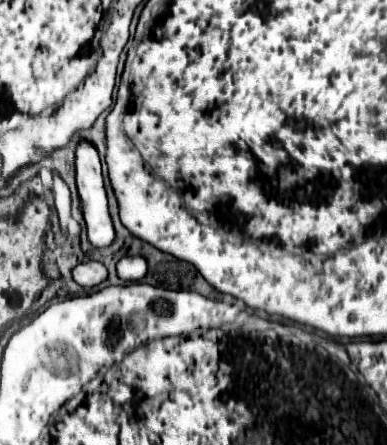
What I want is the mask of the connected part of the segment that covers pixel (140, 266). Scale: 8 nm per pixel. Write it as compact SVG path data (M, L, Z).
M126 256L122 258L118 264L118 276L122 280L128 280L128 282L134 282L134 280L142 280L146 270L148 270L148 264L142 256Z

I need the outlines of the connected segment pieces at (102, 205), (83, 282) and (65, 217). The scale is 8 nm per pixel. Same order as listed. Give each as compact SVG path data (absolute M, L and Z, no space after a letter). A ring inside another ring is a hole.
M88 142L78 144L78 150L76 150L76 184L78 184L80 202L82 202L82 216L84 216L84 222L86 222L88 242L94 248L100 248L100 250L108 248L116 240L116 232L114 232L114 226L112 226L110 210L108 210L108 196L106 196L106 188L104 188L104 180L102 180L100 158L98 158L96 148Z
M86 260L82 264L78 264L74 270L72 270L72 276L74 276L74 282L82 288L94 288L98 286L100 282L106 280L108 272L104 268L104 264L100 262L94 262L94 260Z
M53 173L54 184L54 200L56 200L56 212L60 218L60 230L66 234L68 232L68 224L70 224L70 190L68 186L62 182L60 176Z

